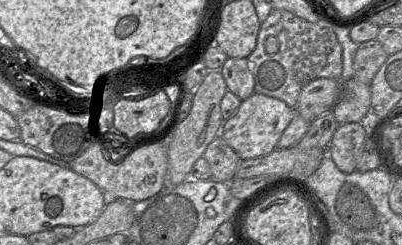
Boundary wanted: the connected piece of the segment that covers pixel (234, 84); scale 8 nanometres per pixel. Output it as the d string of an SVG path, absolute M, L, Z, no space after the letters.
M228 58L221 68L229 91L245 100L255 93L255 79L247 58Z

